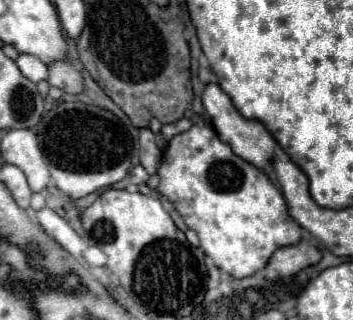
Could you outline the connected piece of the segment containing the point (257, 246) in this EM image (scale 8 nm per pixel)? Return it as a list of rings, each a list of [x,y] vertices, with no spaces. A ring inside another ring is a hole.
[[[194,125],[188,131],[176,135],[164,151],[158,175],[158,191],[176,207],[184,223],[198,233],[200,245],[204,253],[214,261],[214,265],[230,273],[232,277],[242,279],[254,275],[256,271],[262,271],[276,249],[294,245],[302,239],[302,227],[290,217],[282,191],[268,179],[264,171],[234,155],[230,145],[220,141],[214,127]]]

